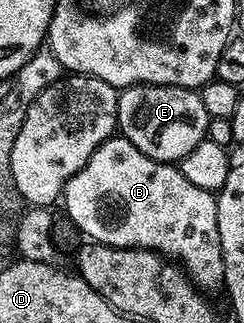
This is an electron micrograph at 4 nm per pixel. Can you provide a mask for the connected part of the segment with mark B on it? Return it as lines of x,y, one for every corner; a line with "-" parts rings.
114,134
65,184
63,212
90,241
116,248
146,248
176,262
206,293
225,283
223,246
219,242
216,195
183,178
177,164
147,158
130,140

